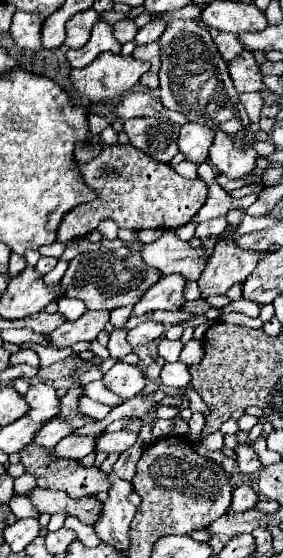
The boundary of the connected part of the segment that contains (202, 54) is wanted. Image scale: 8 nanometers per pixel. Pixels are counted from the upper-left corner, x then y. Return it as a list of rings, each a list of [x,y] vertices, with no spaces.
[[[179,19],[167,25],[159,43],[161,103],[167,109],[183,113],[189,121],[205,123],[215,131],[215,145],[209,151],[209,161],[221,175],[229,179],[243,179],[251,175],[257,165],[257,151],[253,149],[255,135],[249,127],[247,111],[239,101],[239,93],[229,77],[227,63],[221,59],[209,31],[195,21]]]

